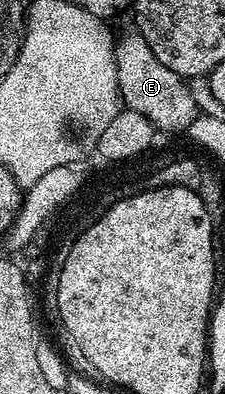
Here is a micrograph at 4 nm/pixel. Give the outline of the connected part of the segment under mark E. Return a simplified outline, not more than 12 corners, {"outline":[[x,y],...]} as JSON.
{"outline":[[137,30],[114,49],[122,105],[162,133],[199,116]]}

